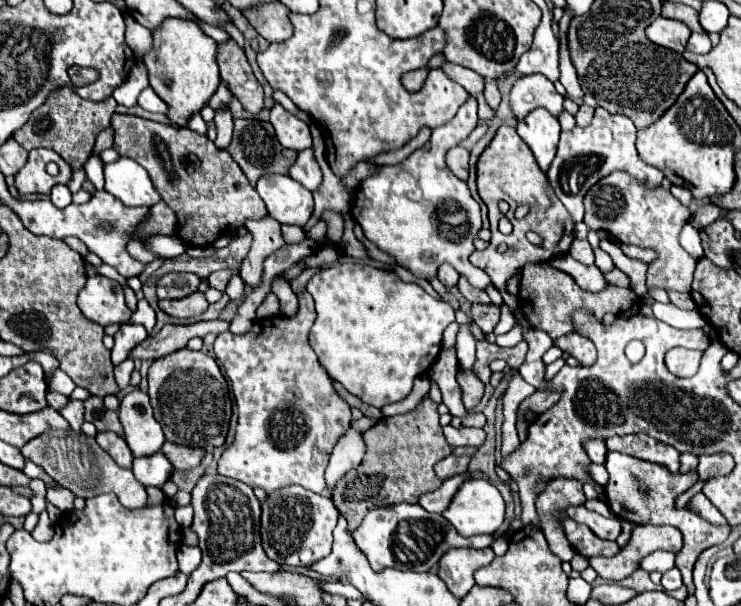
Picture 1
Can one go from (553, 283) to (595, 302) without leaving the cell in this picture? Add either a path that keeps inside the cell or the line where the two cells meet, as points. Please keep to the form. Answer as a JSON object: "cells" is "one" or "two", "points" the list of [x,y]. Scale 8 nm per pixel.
{"cells":"one","points":[[575,294],[590,299]]}

